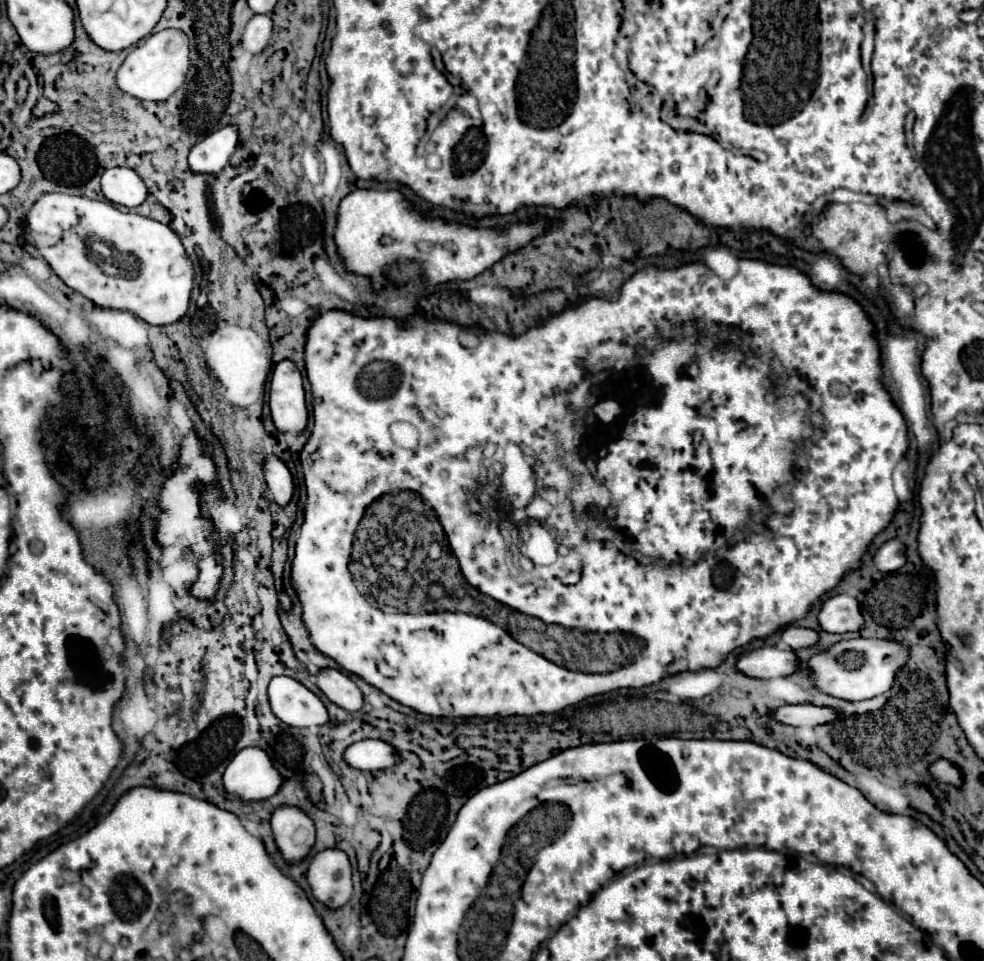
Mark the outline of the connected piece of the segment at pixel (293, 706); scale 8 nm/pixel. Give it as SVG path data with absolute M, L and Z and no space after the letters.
M273 677L269 683L273 713L291 727L321 727L329 721L323 701L291 677Z

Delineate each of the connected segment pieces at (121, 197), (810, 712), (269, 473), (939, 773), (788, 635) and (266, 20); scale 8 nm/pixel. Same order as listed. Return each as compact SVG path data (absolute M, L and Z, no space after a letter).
M127 167L105 169L101 177L101 187L109 201L129 209L139 207L149 194L143 179L133 169Z
M805 703L805 705L785 705L777 709L773 717L785 725L815 727L815 725L825 725L835 721L839 717L839 711L833 707L817 707L817 705Z
M271 457L265 461L263 465L265 469L265 481L267 481L267 487L271 491L271 499L279 505L279 507L285 507L293 493L295 493L295 485L293 485L293 477L291 477L291 471L287 469L287 465L283 461L279 461L277 457Z
M937 759L935 763L931 763L931 773L937 781L945 781L949 785L961 785L961 775L959 769L955 765L951 765L949 761Z
M787 627L781 631L781 641L787 643L791 649L807 649L819 641L819 633L813 629L803 627Z
M253 15L243 33L243 49L261 53L273 33L273 19L269 15Z

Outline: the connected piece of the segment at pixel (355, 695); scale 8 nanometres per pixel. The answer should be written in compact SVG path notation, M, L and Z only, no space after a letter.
M321 669L317 675L317 687L345 711L353 713L363 707L361 689L339 669Z

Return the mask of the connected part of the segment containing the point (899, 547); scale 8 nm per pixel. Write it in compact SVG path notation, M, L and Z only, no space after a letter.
M891 539L887 541L879 551L877 555L873 557L875 565L879 571L887 571L887 573L893 573L897 569L901 569L907 561L907 549L903 545L903 541L899 539Z

